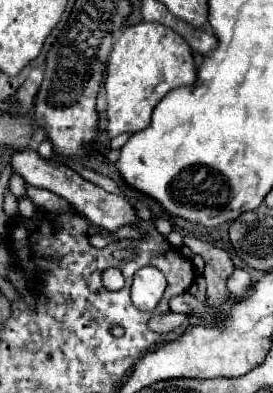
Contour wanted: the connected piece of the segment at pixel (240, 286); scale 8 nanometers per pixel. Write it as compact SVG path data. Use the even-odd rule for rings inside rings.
M234 269L226 279L226 287L232 295L244 295L244 291L250 289L250 285L252 285L252 279L244 269Z

